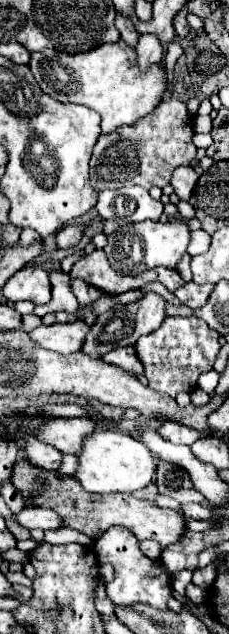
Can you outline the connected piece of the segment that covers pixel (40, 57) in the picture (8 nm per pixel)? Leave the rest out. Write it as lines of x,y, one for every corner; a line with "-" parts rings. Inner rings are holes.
106,43
88,53
60,53
56,49
44,49
32,53
30,71
34,73
40,89
64,103
82,103
92,107
102,117
102,133
114,133
122,125
132,125
154,111
166,91
166,75
162,65
146,75
138,75
136,51
126,47
126,43

